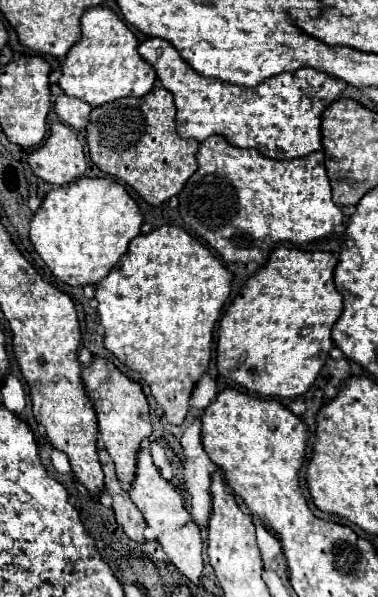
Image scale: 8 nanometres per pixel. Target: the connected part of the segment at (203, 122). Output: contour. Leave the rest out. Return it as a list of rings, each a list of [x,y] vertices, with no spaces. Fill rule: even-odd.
[[[148,38],[140,44],[138,52],[152,64],[162,86],[174,94],[178,108],[176,130],[182,138],[204,142],[212,134],[222,134],[234,146],[256,148],[260,154],[276,160],[294,160],[322,150],[322,112],[338,100],[340,92],[346,88],[344,80],[336,80],[310,68],[272,76],[254,88],[204,78],[162,38]]]

